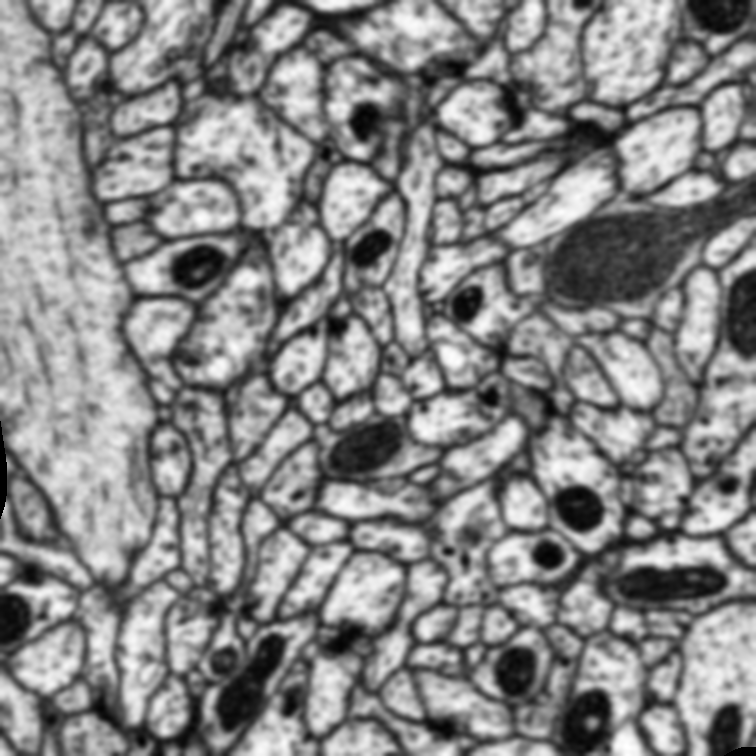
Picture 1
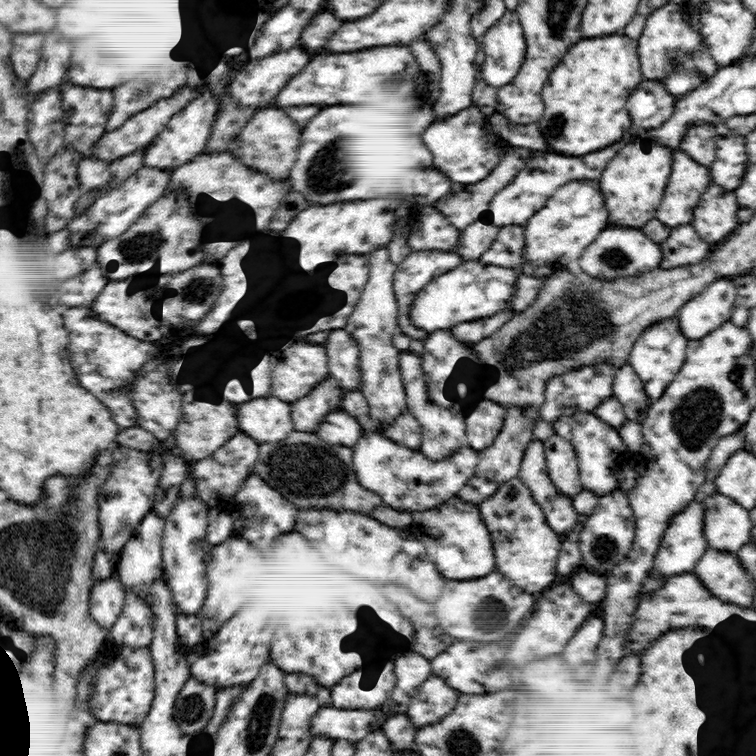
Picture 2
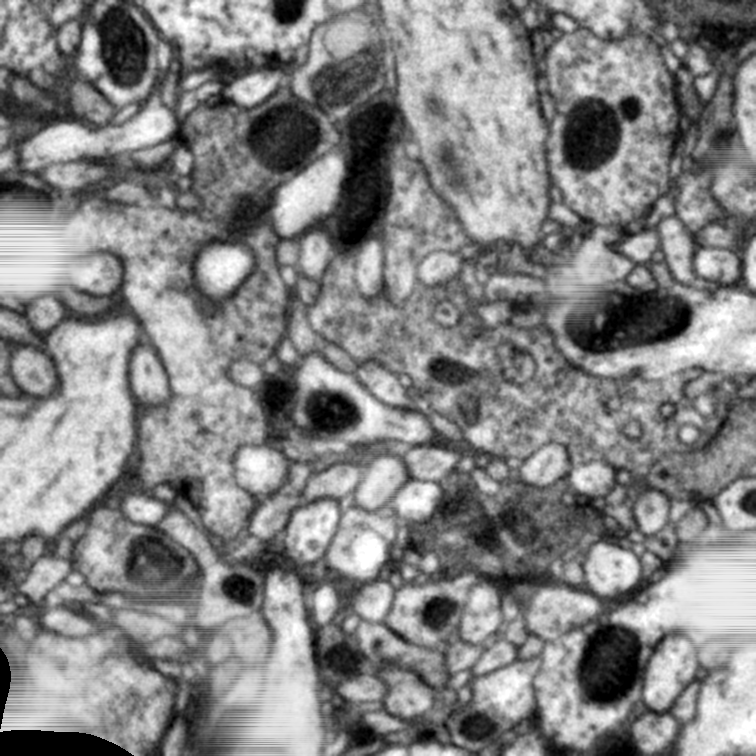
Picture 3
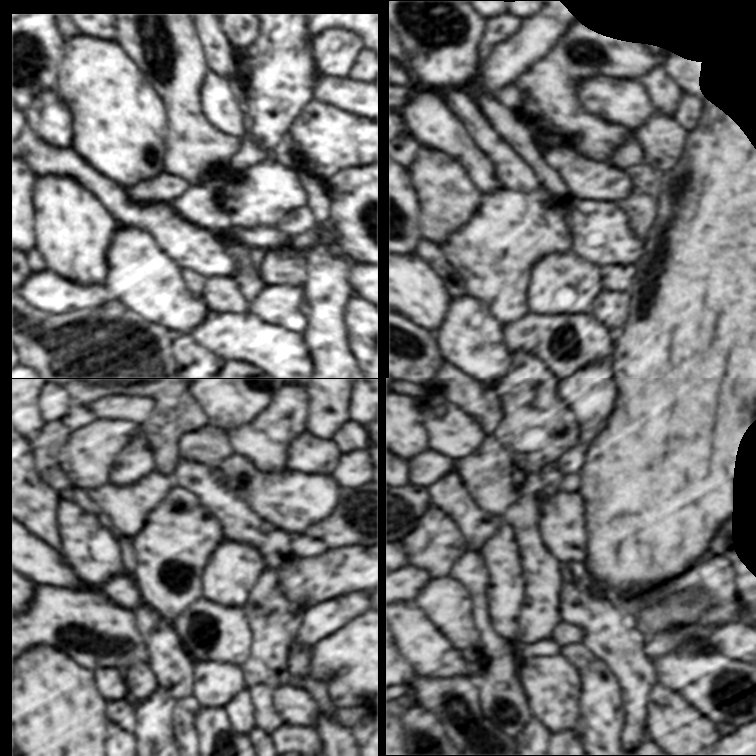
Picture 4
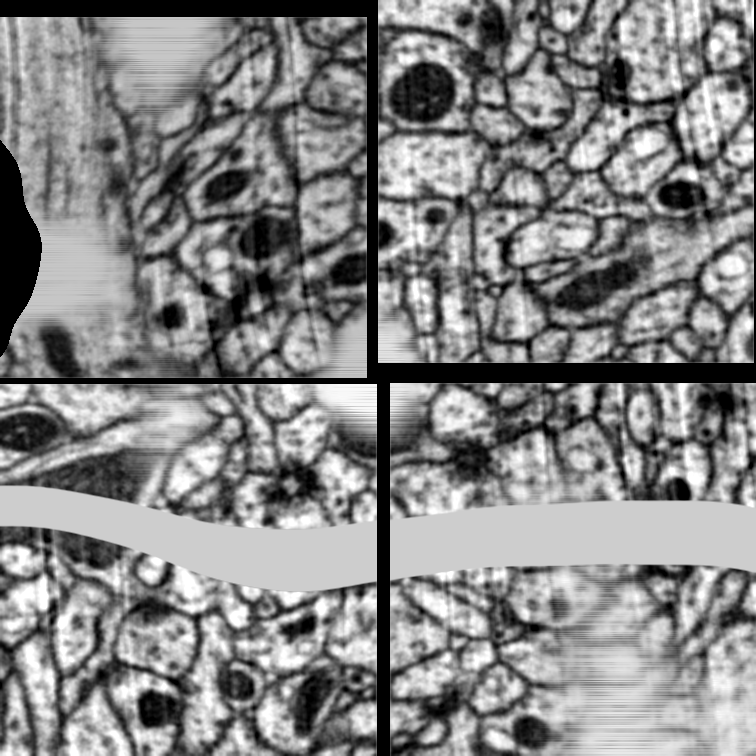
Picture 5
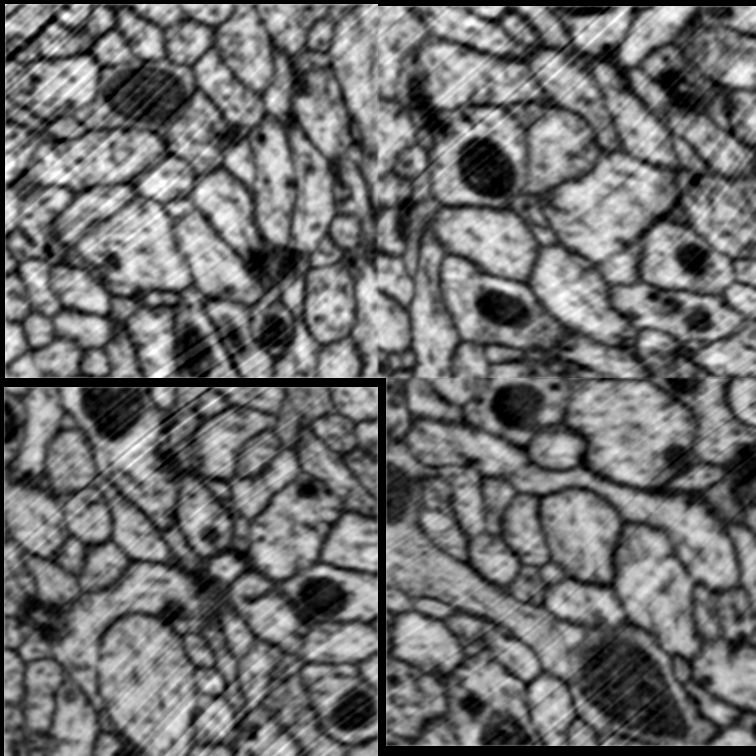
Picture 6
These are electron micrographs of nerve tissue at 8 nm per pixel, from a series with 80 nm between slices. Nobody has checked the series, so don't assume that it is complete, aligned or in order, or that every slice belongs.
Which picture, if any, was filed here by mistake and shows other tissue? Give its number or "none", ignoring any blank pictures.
3

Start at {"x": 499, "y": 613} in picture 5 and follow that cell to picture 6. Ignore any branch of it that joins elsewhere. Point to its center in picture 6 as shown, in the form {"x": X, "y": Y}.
{"x": 35, "y": 239}

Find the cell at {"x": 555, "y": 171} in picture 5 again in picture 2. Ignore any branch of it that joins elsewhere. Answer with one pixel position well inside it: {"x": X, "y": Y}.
{"x": 476, "y": 237}

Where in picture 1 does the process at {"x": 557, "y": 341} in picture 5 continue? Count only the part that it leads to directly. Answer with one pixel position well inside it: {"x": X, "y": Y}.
{"x": 530, "y": 372}

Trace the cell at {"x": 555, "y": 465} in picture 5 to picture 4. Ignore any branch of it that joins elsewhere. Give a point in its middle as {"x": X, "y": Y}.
{"x": 233, "y": 571}

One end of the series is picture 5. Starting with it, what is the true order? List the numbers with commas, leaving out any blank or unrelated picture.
5, 2, 6, 4, 1

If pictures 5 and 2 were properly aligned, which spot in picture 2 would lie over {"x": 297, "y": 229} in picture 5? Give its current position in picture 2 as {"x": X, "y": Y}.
{"x": 230, "y": 283}

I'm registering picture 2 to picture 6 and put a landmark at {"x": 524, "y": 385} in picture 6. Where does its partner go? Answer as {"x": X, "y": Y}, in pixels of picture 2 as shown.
{"x": 665, "y": 42}

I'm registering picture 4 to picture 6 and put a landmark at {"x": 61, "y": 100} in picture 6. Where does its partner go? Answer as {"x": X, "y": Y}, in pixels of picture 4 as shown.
{"x": 300, "y": 517}

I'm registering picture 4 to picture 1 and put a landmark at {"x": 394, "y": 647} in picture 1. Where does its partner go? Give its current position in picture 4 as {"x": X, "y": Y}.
{"x": 325, "y": 720}

